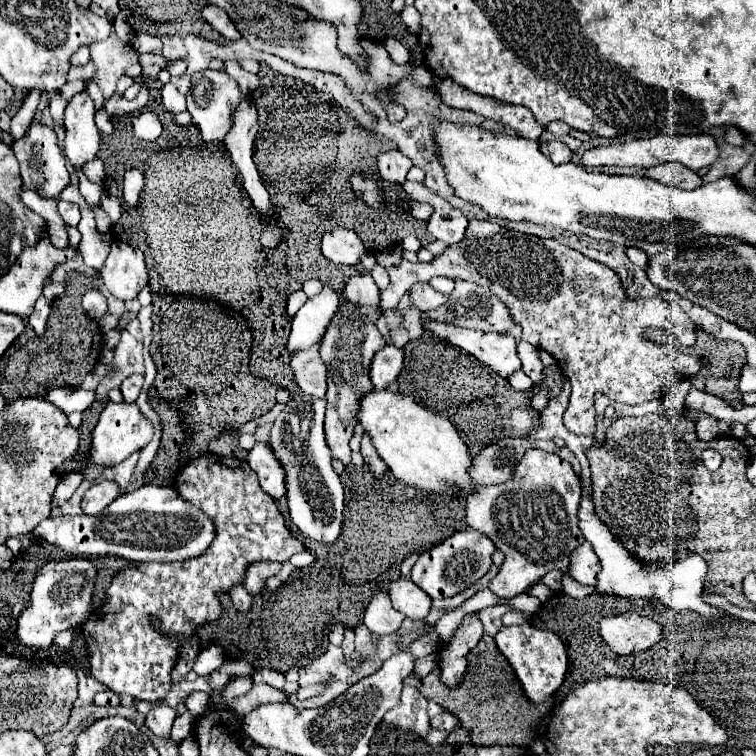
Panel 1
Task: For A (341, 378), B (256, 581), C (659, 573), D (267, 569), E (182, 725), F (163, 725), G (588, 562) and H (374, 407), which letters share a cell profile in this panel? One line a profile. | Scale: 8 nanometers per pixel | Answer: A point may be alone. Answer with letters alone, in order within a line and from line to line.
A
B D
C
E
F
G
H

